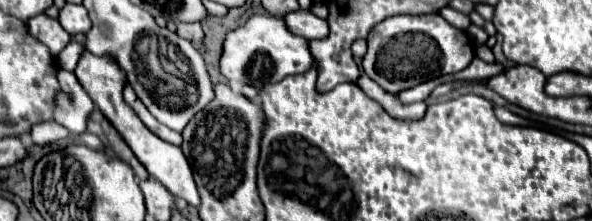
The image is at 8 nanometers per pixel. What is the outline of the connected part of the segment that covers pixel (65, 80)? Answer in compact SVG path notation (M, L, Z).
M59 68L57 80L61 86L61 94L57 94L57 110L53 112L53 120L73 134L83 134L87 130L87 120L89 114L95 110L95 104L81 88L73 72Z

